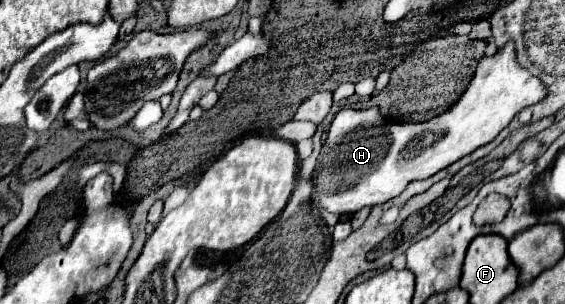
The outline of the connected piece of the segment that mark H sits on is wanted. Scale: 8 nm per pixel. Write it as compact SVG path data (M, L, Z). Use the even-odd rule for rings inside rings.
M507 42L493 56L483 56L477 62L475 74L459 96L459 100L449 106L443 114L425 122L399 122L381 114L379 108L353 110L343 108L329 126L327 140L321 148L321 164L313 176L311 200L319 200L321 206L333 214L355 214L363 206L377 206L395 196L399 196L411 180L423 180L435 172L447 168L455 160L471 154L473 150L489 144L523 108L539 104L547 98L547 86L533 76L525 66L517 62L515 42Z

